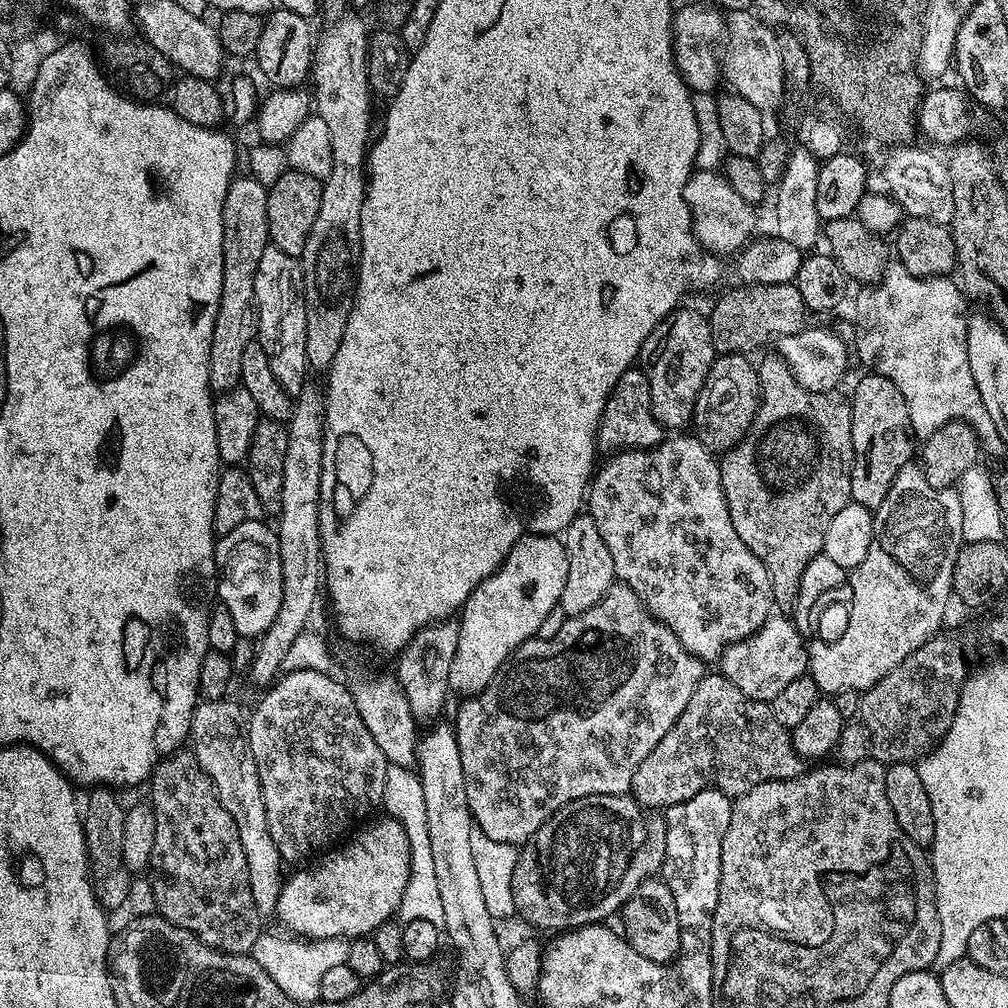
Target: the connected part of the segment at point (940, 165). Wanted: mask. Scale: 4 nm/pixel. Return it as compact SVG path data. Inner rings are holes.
M892 146L884 156L880 176L887 195L891 196L908 216L926 218L930 222L951 225L954 214L954 186L950 182L948 165L932 152L912 146Z

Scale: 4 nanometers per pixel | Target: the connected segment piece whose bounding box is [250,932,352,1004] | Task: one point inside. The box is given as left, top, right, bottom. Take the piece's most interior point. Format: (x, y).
(298, 966)

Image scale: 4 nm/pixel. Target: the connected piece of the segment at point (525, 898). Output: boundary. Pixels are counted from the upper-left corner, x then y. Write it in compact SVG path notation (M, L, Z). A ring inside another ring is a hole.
M628 794L587 796L562 806L519 849L512 879L515 915L551 934L607 921L607 916L615 912L617 915L623 909L644 880L655 877L663 869L667 825L667 819L659 811L643 808Z

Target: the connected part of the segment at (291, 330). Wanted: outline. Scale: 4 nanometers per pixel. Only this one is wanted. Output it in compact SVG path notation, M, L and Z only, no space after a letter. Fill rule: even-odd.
M268 247L262 250L262 259L258 262L258 274L254 278L254 298L256 299L256 335L258 343L266 350L266 358L270 358L270 370L274 370L274 378L286 394L296 398L306 387L310 365L306 354L306 302L304 301L304 269L301 261L290 254L282 254L282 250Z

